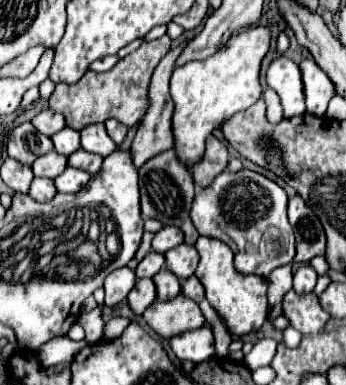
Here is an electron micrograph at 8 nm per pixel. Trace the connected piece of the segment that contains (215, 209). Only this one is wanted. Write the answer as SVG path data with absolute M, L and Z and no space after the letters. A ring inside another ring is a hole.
M240 170L240 172L220 172L212 186L206 190L200 190L194 198L192 206L192 222L200 236L219 239L225 242L236 254L234 264L236 270L242 274L258 274L268 276L274 268L288 264L294 260L296 248L294 248L294 230L286 216L288 196L284 188L280 188L276 182L268 180L266 176L252 172L252 170ZM276 226L282 230L282 234L290 234L288 250L278 256L278 262L264 262L260 256L260 240L266 228Z

